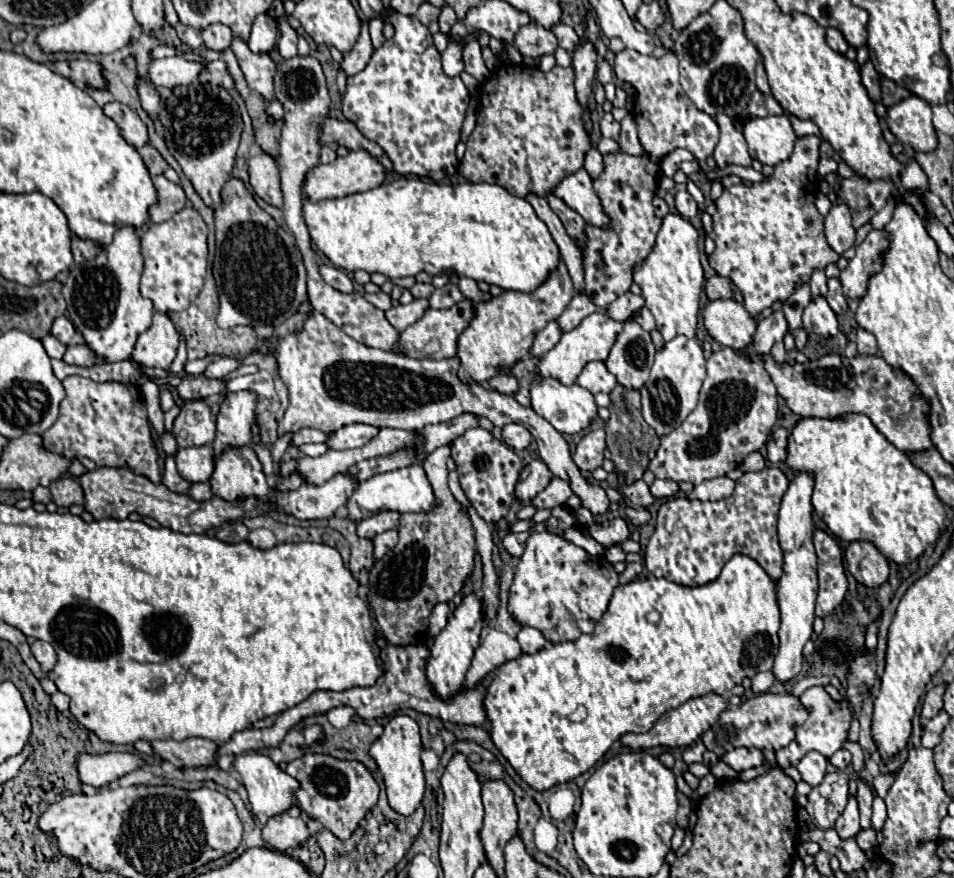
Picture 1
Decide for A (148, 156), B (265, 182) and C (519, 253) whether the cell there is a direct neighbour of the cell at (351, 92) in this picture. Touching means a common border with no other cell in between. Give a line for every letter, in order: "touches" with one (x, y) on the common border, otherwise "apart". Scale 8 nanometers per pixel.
A: apart
B: apart
C: touches (426, 179)

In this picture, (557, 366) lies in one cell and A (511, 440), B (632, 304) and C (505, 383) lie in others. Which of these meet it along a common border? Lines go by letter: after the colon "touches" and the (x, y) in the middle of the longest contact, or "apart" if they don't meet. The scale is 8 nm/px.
A: apart
B: touches (611, 317)
C: apart

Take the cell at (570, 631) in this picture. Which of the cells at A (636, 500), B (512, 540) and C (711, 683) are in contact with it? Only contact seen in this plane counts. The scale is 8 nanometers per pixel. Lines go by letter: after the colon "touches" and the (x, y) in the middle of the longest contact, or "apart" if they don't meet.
A: apart
B: touches (525, 543)
C: touches (595, 624)

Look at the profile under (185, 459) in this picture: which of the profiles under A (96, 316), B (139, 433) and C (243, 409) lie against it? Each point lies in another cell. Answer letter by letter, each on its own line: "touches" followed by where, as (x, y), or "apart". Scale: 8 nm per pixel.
A: apart
B: apart
C: touches (212, 450)

